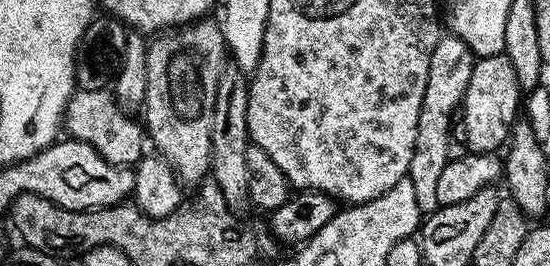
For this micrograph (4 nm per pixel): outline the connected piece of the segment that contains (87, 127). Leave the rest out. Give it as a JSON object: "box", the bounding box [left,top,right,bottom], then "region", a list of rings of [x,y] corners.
{"box":[63,87,146,168],"region":[[[107,87],[98,90],[77,90],[72,93],[68,111],[64,114],[63,131],[73,140],[81,140],[98,150],[106,162],[132,168],[146,155],[146,132],[139,119],[131,120]]]}

